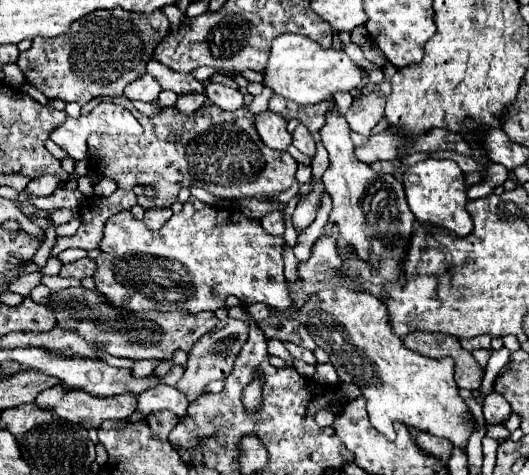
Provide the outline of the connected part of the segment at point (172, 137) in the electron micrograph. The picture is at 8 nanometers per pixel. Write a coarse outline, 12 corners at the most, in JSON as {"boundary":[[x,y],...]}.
{"boundary":[[246,106],[140,114],[140,136],[88,138],[118,188],[218,198],[288,190],[298,162]]}

